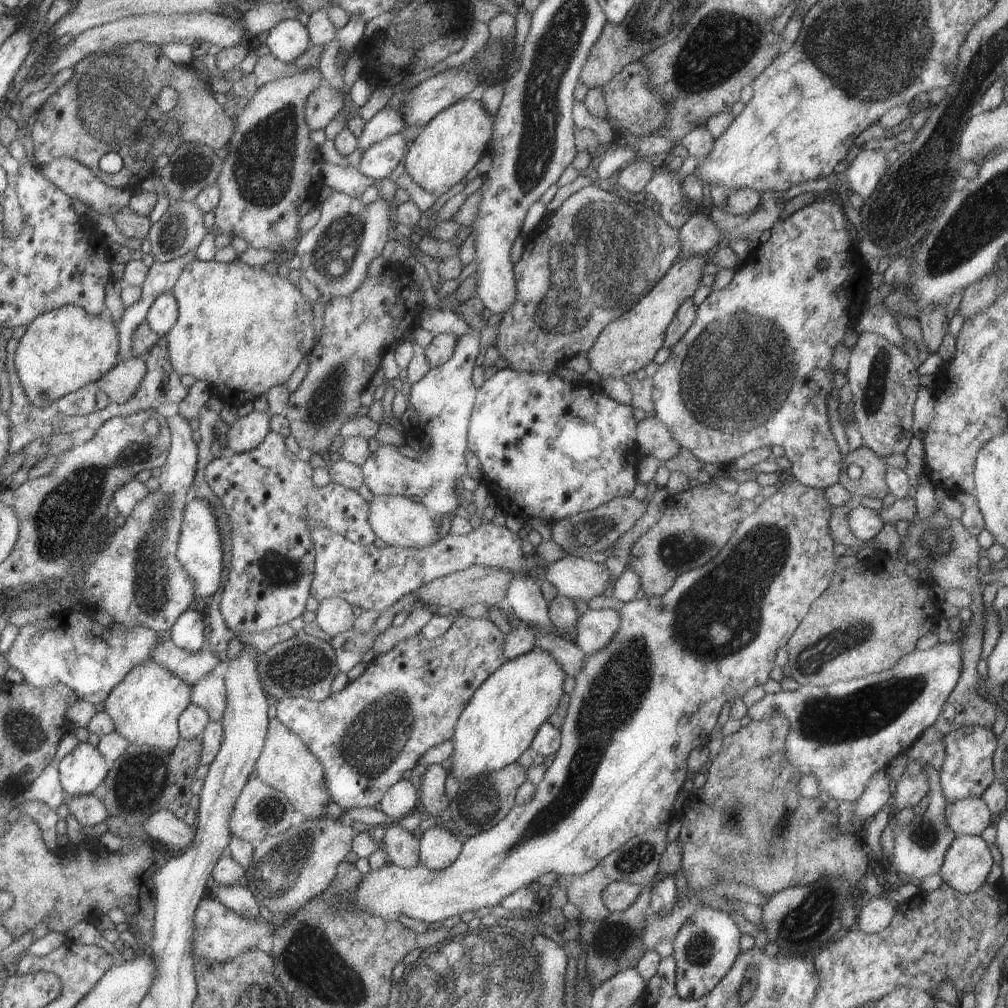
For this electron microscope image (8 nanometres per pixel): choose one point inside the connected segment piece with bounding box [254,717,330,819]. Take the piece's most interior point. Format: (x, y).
(285, 764)

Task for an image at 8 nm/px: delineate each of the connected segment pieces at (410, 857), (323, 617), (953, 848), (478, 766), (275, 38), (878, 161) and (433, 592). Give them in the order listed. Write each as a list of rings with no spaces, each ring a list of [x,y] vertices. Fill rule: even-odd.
[[[396,821],[385,826],[385,834],[381,844],[387,854],[389,864],[410,868],[419,864],[418,840],[405,829],[400,828]]]
[[[330,597],[318,603],[314,621],[325,634],[335,637],[353,627],[355,618],[351,611],[352,606],[345,603],[345,600]]]
[[[957,835],[944,855],[938,875],[955,891],[973,893],[984,884],[991,865],[989,848],[980,836]]]
[[[534,647],[530,652],[506,661],[496,672],[487,676],[486,680],[473,692],[471,699],[457,718],[453,735],[453,750],[450,758],[448,774],[458,781],[464,782],[473,776],[494,772],[515,763],[519,755],[529,749],[535,732],[547,721],[551,712],[557,707],[562,696],[563,676],[565,674],[550,656],[550,653]]]
[[[296,19],[280,21],[264,36],[270,54],[283,63],[296,60],[305,52],[310,42],[306,26],[301,26]]]
[[[862,148],[843,173],[844,180],[849,185],[848,192],[852,191],[863,200],[872,195],[886,170],[885,161],[885,152]]]
[[[471,566],[463,571],[434,579],[423,584],[412,596],[420,605],[446,606],[451,609],[464,608],[474,604],[484,604],[488,608],[494,605],[504,605],[504,597],[512,575],[505,570]]]

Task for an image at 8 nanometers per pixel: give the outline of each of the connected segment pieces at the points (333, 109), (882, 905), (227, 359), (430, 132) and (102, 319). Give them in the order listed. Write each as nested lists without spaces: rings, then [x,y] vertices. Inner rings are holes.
[[[323,83],[307,96],[304,118],[310,131],[324,127],[344,106],[344,93]]]
[[[881,896],[872,898],[860,909],[855,927],[863,933],[879,933],[889,925],[895,907],[891,907],[891,904],[884,899],[884,896]]]
[[[196,259],[190,264],[187,264],[186,268],[183,268],[171,293],[178,307],[178,318],[171,330],[164,335],[167,342],[166,346],[170,364],[177,375],[183,376],[189,374],[194,377],[196,381],[211,384],[211,386],[217,388],[223,396],[225,396],[225,394],[233,394],[239,402],[245,403],[245,400],[246,402],[250,400],[255,401],[261,394],[264,394],[273,386],[284,384],[293,370],[297,368],[302,358],[310,353],[313,348],[313,328],[311,325],[311,310],[313,304],[305,301],[300,294],[300,290],[296,286],[293,286],[287,278],[279,278],[277,274],[272,276],[265,272],[262,267],[263,266],[258,265],[247,266],[235,261],[230,264],[223,264],[217,263],[213,259],[211,261],[199,261]]]
[[[467,98],[456,101],[452,106],[441,110],[424,126],[423,132],[406,147],[405,160],[403,160],[405,172],[425,192],[435,197],[446,193],[452,186],[458,184],[482,158],[481,154],[485,150],[485,144],[490,141],[492,134],[492,118],[485,112],[479,101],[475,102]]]
[[[62,305],[61,307],[55,308],[54,310],[46,311],[45,313],[38,315],[26,326],[27,330],[25,330],[23,336],[18,340],[18,346],[16,347],[14,353],[14,368],[16,374],[18,375],[19,383],[23,388],[24,396],[33,407],[41,409],[49,407],[53,401],[57,401],[59,398],[62,398],[71,392],[77,391],[82,387],[89,387],[95,384],[98,379],[102,379],[102,377],[119,362],[116,328],[110,318],[106,316],[106,314],[99,317],[93,317],[87,314],[87,312],[84,312],[80,307],[74,305]]]

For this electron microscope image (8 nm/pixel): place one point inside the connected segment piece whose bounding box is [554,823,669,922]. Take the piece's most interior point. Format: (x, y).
(636, 861)

